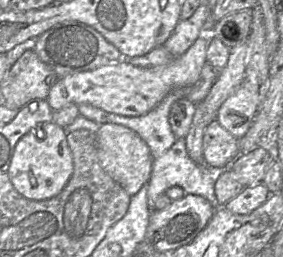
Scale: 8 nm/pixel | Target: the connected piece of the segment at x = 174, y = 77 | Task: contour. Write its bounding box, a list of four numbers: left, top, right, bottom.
[47,34,211,116]

